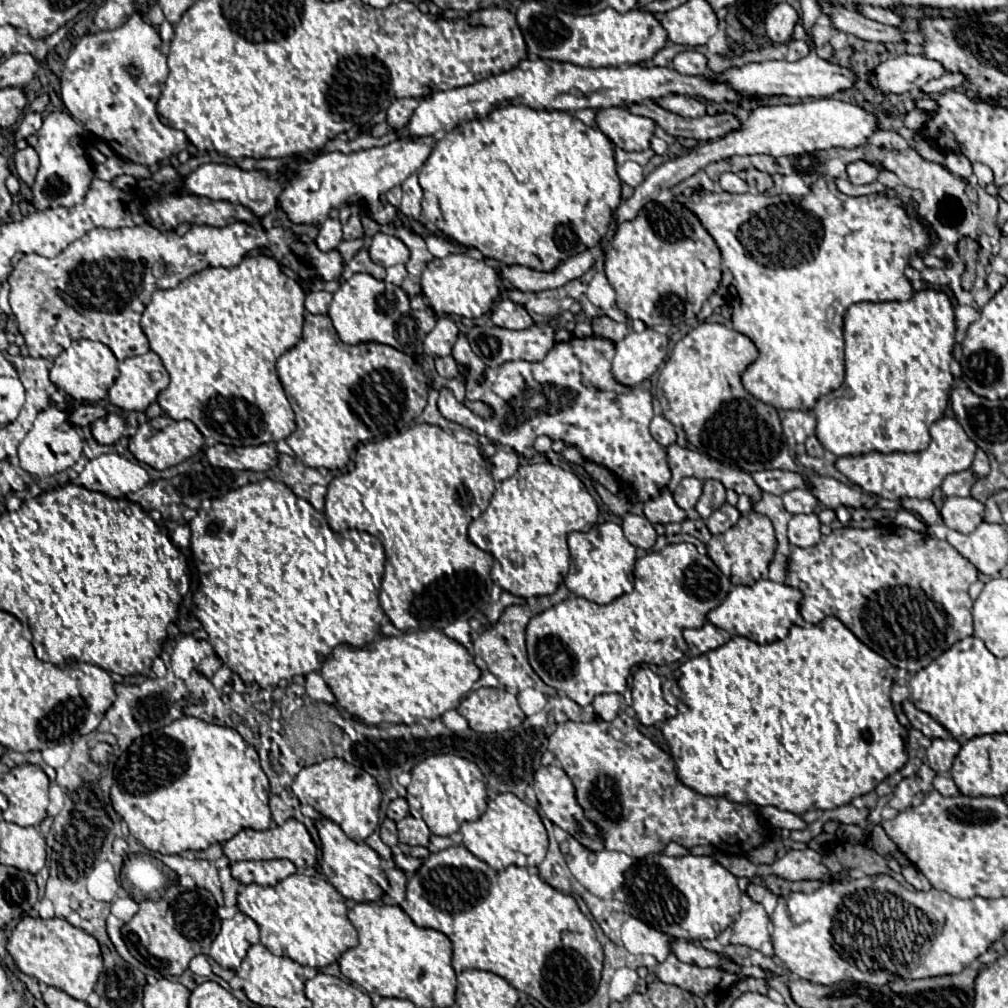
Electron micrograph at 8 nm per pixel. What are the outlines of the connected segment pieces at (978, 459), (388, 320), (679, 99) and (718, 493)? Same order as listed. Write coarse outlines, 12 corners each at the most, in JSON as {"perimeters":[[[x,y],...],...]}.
{"perimeters":[[[981,448],[975,454],[971,470],[979,478],[989,474],[989,460]],[[353,274],[329,316],[345,344],[411,358],[437,322],[399,286]],[[669,94],[657,104],[679,116],[705,116],[707,106],[691,96]],[[705,480],[703,494],[695,506],[703,520],[725,504],[725,486]]]}

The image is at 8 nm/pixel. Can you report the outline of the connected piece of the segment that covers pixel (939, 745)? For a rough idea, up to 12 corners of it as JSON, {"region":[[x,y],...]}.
{"region":[[933,740],[927,762],[947,772],[959,752],[959,742]]}

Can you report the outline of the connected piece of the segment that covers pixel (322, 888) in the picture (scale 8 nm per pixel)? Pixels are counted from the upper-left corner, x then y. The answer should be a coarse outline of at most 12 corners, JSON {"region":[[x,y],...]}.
{"region":[[315,876],[247,884],[261,944],[323,968],[357,946],[345,898]]}

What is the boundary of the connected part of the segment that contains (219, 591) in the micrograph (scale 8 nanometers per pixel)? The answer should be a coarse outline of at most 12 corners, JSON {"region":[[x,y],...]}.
{"region":[[283,482],[189,522],[192,613],[261,688],[365,646],[386,560]]}

